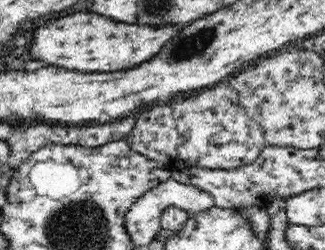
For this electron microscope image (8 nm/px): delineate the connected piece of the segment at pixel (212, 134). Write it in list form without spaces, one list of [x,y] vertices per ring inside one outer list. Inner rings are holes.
[[[224,82],[204,88],[200,93],[196,91],[192,97],[184,97],[184,101],[176,97],[168,105],[150,107],[136,118],[137,124],[126,136],[133,150],[172,171],[189,167],[234,169],[250,165],[268,146],[263,127],[242,108],[235,89],[224,87]]]

